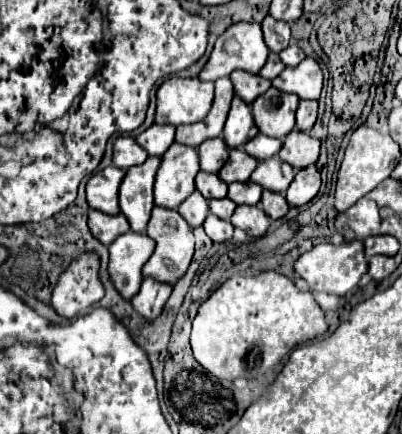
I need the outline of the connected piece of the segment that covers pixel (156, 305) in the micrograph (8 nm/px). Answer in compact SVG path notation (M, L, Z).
M145 278L141 284L141 290L131 300L131 306L141 318L145 318L147 322L153 322L163 312L169 296L171 296L171 286Z

